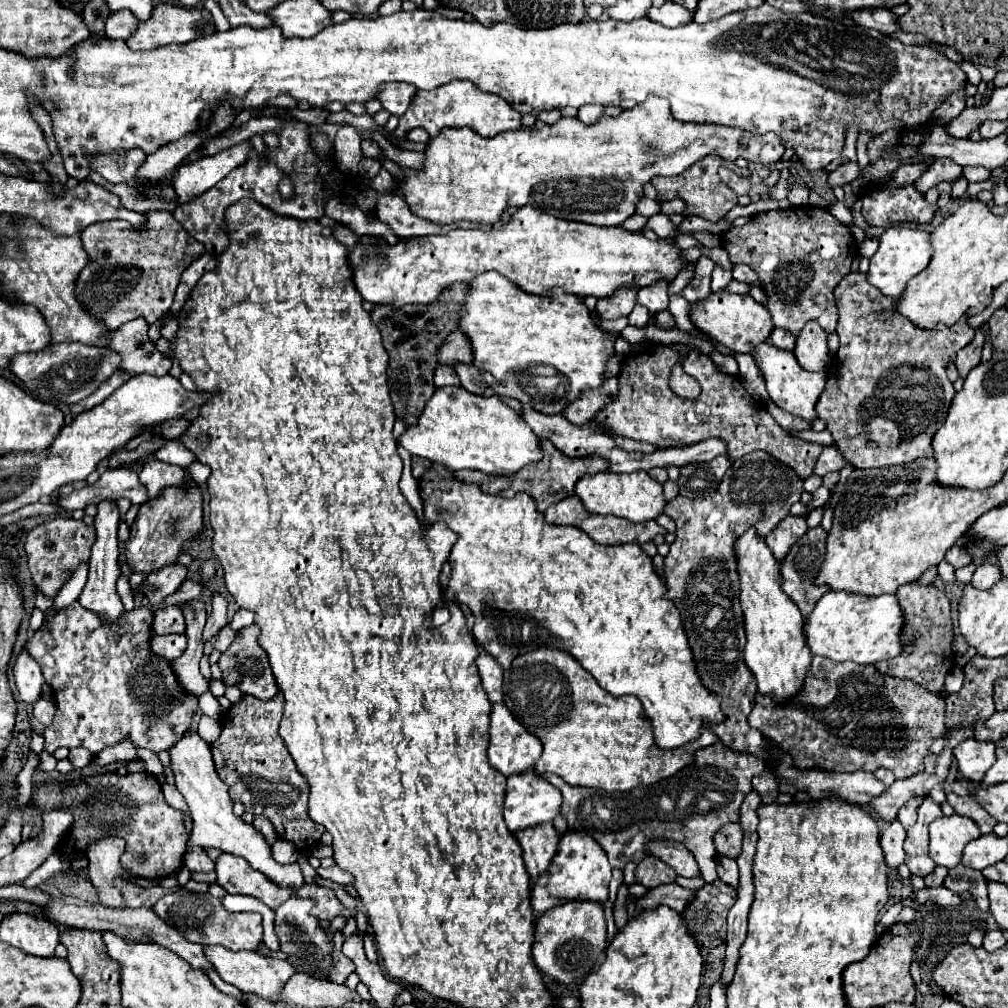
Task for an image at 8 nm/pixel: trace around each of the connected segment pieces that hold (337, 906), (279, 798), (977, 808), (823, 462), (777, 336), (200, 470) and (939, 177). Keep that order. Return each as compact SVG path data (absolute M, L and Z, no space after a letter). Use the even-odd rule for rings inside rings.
M305 885L299 889L301 897L313 897L317 901L317 907L313 911L315 917L319 919L333 919L335 915L345 915L349 917L349 911L339 903L339 899L335 897L335 893L327 887L319 887L319 885Z
M283 693L267 701L245 695L225 713L221 735L211 745L211 753L221 781L229 785L231 799L241 801L245 811L253 815L265 815L281 839L293 841L299 851L307 853L319 843L325 827L311 821L307 807L309 785L297 771L293 757L277 733L283 717L283 703Z
M951 783L949 787L945 787L945 795L947 795L947 801L951 803L951 807L955 809L957 815L963 815L963 817L973 819L983 835L985 835L985 833L993 833L993 827L997 825L997 819L993 819L993 817L969 795L965 783Z
M823 447L823 453L821 453L821 459L817 463L815 469L823 469L823 475L831 473L831 471L841 471L845 465L851 465L843 459L841 451L837 447Z
M775 327L775 331L771 333L769 341L771 341L775 347L779 347L779 349L787 349L787 351L793 351L793 349L795 349L795 337L789 335L789 331L783 333L783 331L777 329L777 327Z
M199 461L191 463L191 465L187 467L187 471L189 471L189 475L191 475L197 483L205 483L205 481L209 479L209 475L211 475L211 469L209 469L207 465L199 463Z
M935 159L931 169L927 169L913 185L917 191L927 193L931 187L935 187L941 181L953 181L961 171L963 167L959 167L957 163L951 163L951 159L943 159L943 161Z

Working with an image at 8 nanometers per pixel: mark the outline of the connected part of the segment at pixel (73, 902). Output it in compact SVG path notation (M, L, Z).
M49 889L49 893L52 894L51 903L43 909L43 913L51 919L51 921L57 921L57 923L65 923L65 925L71 925L71 927L77 927L77 929L89 929L89 931L113 931L115 935L119 937L127 937L131 935L133 939L139 939L143 937L143 933L151 935L151 939L155 943L159 943L161 947L167 947L171 949L173 953L177 953L179 957L183 957L185 961L191 963L193 969L201 969L201 971L211 971L213 967L207 963L207 955L203 955L203 945L199 943L191 943L187 941L179 931L175 931L173 927L169 927L167 923L163 923L163 919L159 919L151 909L109 909L105 905L99 905L99 903L89 903L89 901L83 901L83 899L75 899L75 897L60 897L56 895L56 889Z

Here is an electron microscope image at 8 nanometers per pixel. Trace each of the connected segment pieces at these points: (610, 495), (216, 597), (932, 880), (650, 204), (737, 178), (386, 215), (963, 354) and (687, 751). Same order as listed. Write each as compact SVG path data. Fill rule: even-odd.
M601 471L595 475L585 475L579 479L575 485L575 495L581 497L589 513L611 513L625 517L633 523L643 523L649 519L655 519L659 513L663 513L665 497L663 497L663 485L655 483L645 471L635 471L635 473L611 473L611 471Z
M213 593L211 597L211 615L207 617L207 625L203 631L203 641L209 641L217 631L221 631L227 625L227 599L219 593Z
M935 867L935 871L929 877L925 877L923 881L925 881L927 887L939 887L939 885L943 885L945 875L947 875L947 869L945 867Z
M645 196L639 201L635 211L636 214L640 214L647 218L660 212L661 212L660 204L655 200L647 198Z
M721 167L721 169L719 169L719 175L721 175L721 181L723 181L725 185L729 185L737 195L745 195L745 193L749 193L751 183L749 183L747 177L741 177L741 175L733 173L733 171L727 169L727 167Z
M379 193L377 199L377 211L375 217L387 223L397 237L415 237L415 235L437 235L437 233L449 233L451 229L483 229L489 231L492 225L481 225L461 221L451 225L435 225L425 219L419 219L411 213L407 205L403 205L401 197L397 193Z
M977 329L975 333L975 339L963 347L959 353L957 353L957 359L955 359L955 365L957 365L957 371L959 371L959 377L967 377L967 373L977 365L981 363L981 349L983 349L983 333L981 329Z
M537 649L525 655L519 655L511 663L511 667L505 671L505 705L511 711L511 715L527 727L539 741L543 743L543 755L535 763L535 771L539 775L543 773L555 773L563 777L569 785L583 785L583 787L595 787L603 791L631 791L635 787L649 787L653 783L659 783L683 767L691 765L695 761L695 751L703 749L707 745L713 745L719 741L719 737L711 729L703 729L701 735L691 741L689 745L681 745L677 749L661 749L653 741L653 727L651 721L645 717L641 701L633 695L613 697L605 693L593 675L589 675L579 661L573 659L573 655L565 651L553 651L553 649Z

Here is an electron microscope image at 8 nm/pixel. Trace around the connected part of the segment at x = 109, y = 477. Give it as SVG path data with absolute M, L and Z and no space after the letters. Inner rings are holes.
M115 467L107 469L97 483L85 485L79 491L73 491L67 497L59 497L57 503L67 511L85 509L89 503L101 503L103 499L121 499L127 497L131 503L141 505L147 501L147 489L139 483L137 471L133 467Z

